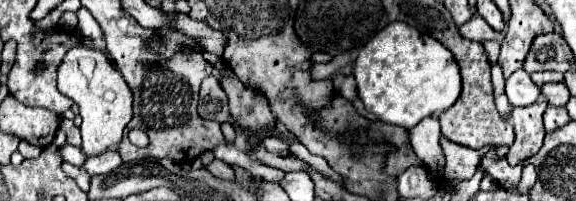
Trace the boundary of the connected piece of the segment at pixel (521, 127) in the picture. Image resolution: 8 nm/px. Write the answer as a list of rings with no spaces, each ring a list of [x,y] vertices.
[[[539,97],[533,105],[515,107],[511,111],[511,123],[515,127],[515,143],[507,153],[509,163],[519,163],[541,149],[545,137],[545,127],[543,127],[545,109],[547,109],[547,101]]]

